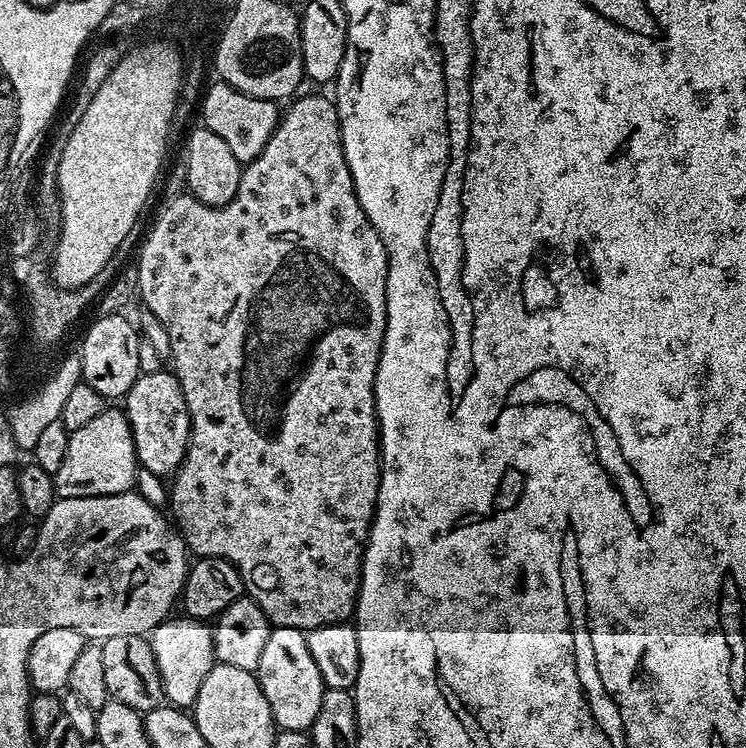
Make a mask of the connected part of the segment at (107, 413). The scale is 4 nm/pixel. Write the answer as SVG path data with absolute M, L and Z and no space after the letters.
M105 406L102 414L68 438L66 458L54 473L59 499L109 496L133 491L136 483L136 447L127 416L116 406Z

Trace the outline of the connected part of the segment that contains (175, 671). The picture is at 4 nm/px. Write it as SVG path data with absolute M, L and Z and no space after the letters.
M183 614L177 616L177 620L163 620L157 628L152 629L150 639L162 678L165 701L179 709L188 710L195 705L198 690L202 690L202 681L206 679L206 674L210 674L210 670L218 661L214 650L212 624L193 620Z

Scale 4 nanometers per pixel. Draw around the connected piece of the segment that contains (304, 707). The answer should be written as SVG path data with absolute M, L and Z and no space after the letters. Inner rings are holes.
M273 627L255 673L262 686L262 694L266 694L266 702L270 702L277 729L308 732L318 718L318 710L322 710L326 685L310 654L307 635L297 628Z

